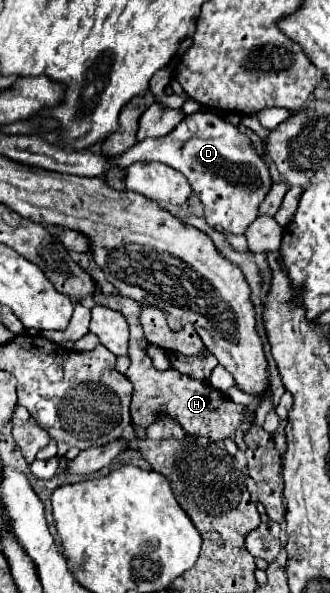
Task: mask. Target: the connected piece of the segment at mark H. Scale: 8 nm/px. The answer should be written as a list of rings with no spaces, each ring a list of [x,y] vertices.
[[[93,294],[93,300],[97,304],[107,306],[107,308],[119,310],[129,322],[129,330],[131,330],[131,340],[129,340],[131,366],[129,366],[125,376],[133,384],[131,418],[133,418],[135,426],[147,428],[155,420],[155,412],[163,410],[159,414],[167,414],[167,416],[175,418],[183,426],[183,430],[187,434],[199,434],[199,436],[205,436],[205,438],[211,438],[211,440],[223,440],[227,436],[233,436],[235,428],[243,420],[251,420],[253,422],[253,412],[247,412],[247,408],[241,406],[241,404],[233,404],[227,396],[223,396],[211,384],[195,382],[193,378],[187,378],[185,374],[179,374],[179,371],[173,368],[165,371],[153,368],[153,364],[151,364],[151,360],[149,360],[147,352],[145,352],[147,340],[143,336],[143,328],[139,326],[139,310],[141,310],[141,306],[135,300],[131,300],[127,296],[103,296],[103,294]]]

